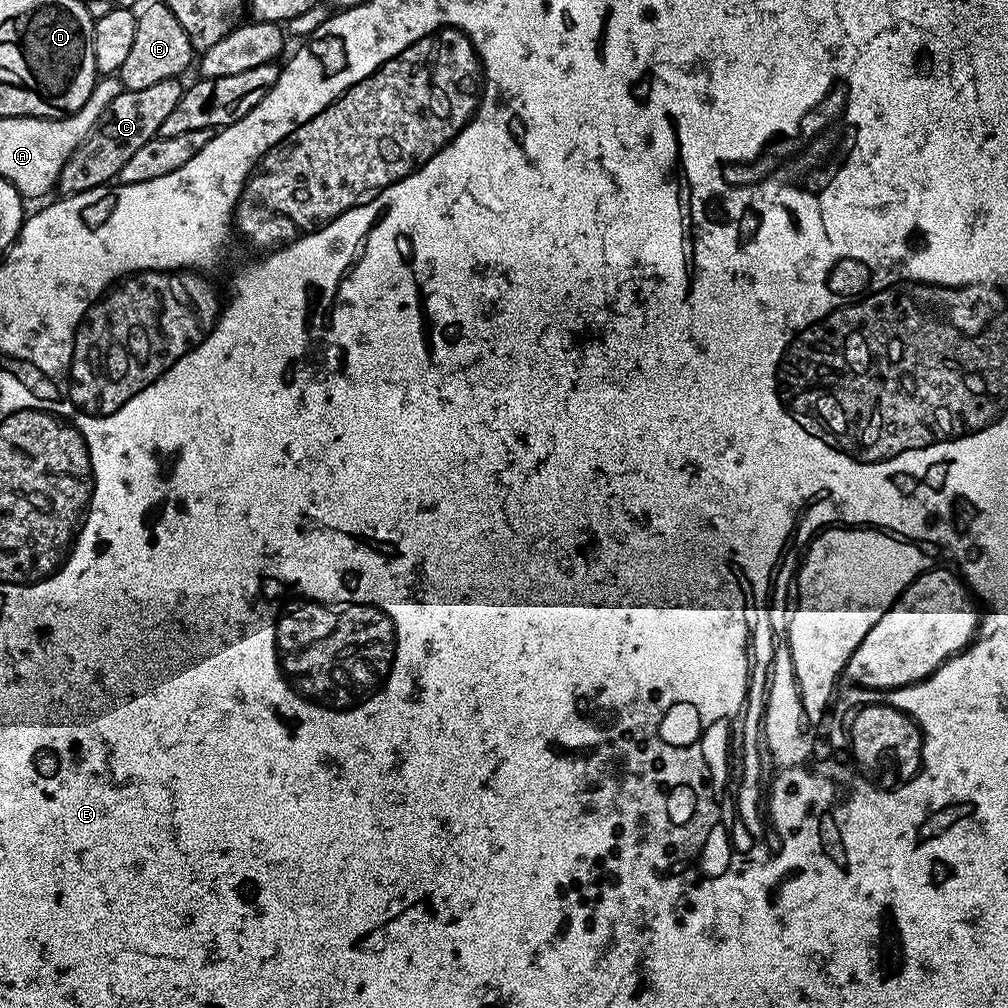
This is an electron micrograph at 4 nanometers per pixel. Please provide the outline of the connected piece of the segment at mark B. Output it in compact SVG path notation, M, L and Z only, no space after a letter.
M162 2L148 4L144 9L139 9L134 42L126 62L122 62L118 79L124 88L146 90L146 86L154 86L157 82L183 77L192 56L194 60L194 49L182 22L178 22L178 18L174 18L174 14Z

